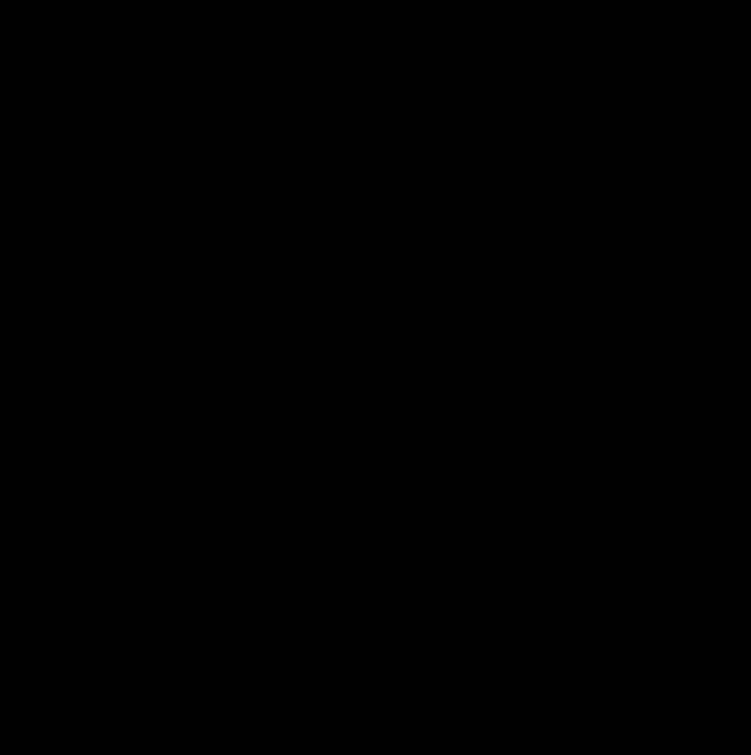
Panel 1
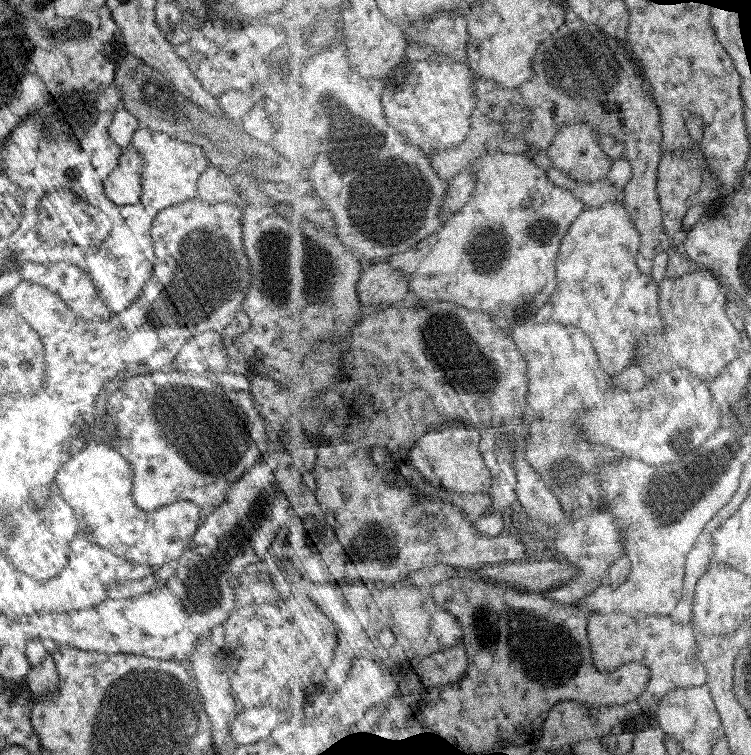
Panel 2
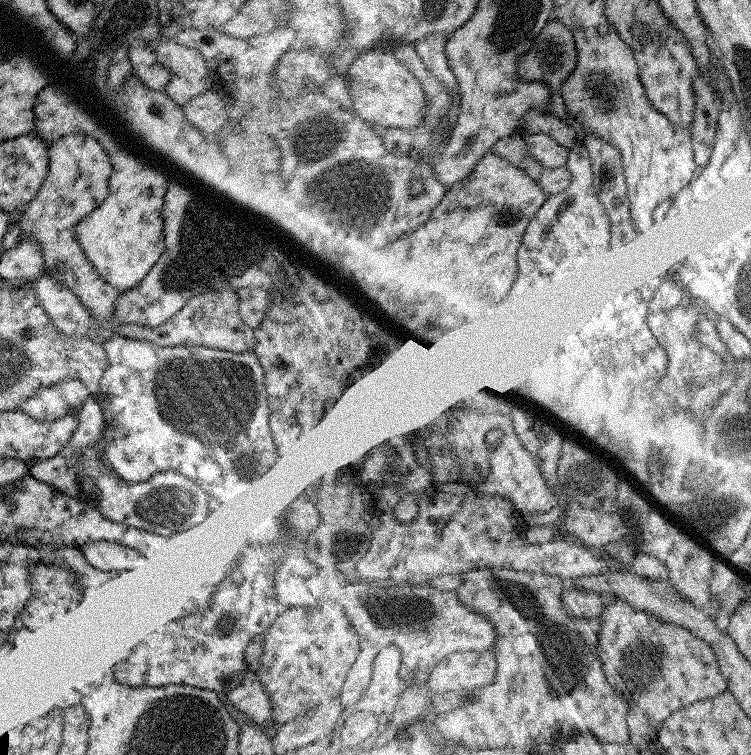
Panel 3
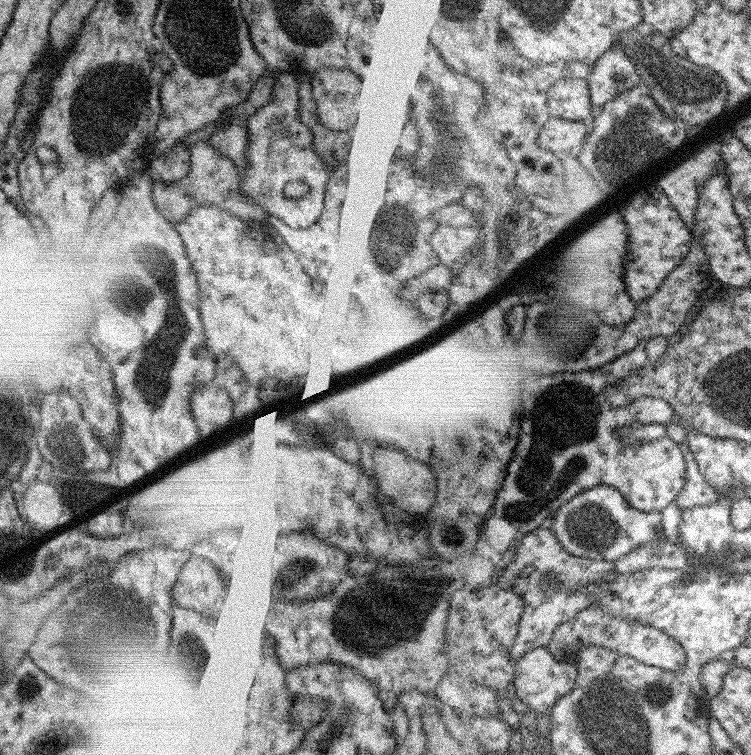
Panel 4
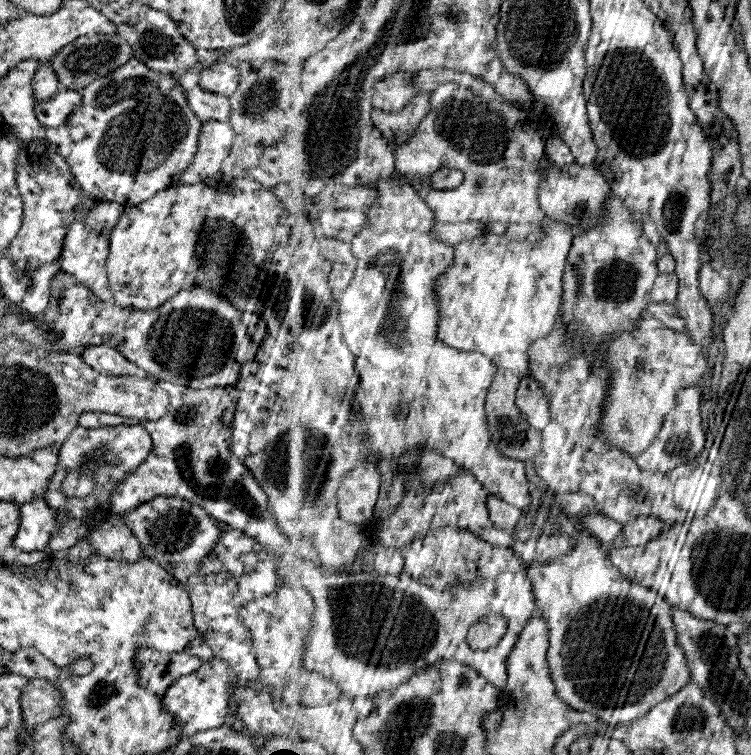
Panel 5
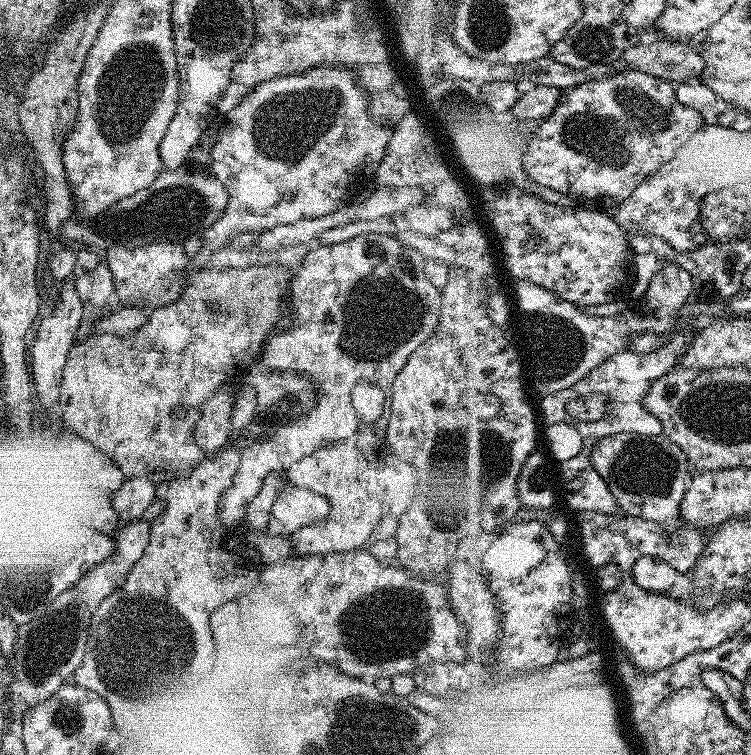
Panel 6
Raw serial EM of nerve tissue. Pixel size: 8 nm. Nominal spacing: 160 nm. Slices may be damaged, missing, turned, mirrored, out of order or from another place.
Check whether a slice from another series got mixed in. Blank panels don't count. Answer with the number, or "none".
none

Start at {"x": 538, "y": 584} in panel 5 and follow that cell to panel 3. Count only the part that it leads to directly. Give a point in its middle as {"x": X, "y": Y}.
{"x": 662, "y": 668}

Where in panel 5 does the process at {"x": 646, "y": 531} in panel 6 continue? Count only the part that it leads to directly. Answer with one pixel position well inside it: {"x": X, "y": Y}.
{"x": 74, "y": 604}

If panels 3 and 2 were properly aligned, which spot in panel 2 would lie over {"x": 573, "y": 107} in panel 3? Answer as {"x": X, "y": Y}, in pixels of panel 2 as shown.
{"x": 602, "y": 120}

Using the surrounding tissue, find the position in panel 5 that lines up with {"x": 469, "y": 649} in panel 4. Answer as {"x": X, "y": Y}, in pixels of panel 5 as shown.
{"x": 292, "y": 654}

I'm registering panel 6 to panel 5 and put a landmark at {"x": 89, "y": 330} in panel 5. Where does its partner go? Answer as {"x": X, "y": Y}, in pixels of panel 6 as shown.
{"x": 640, "y": 337}

